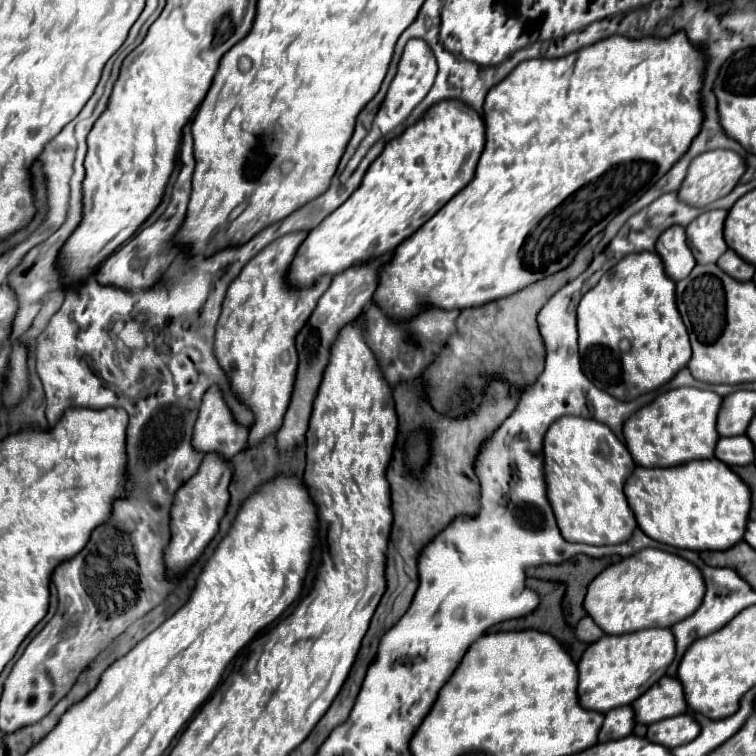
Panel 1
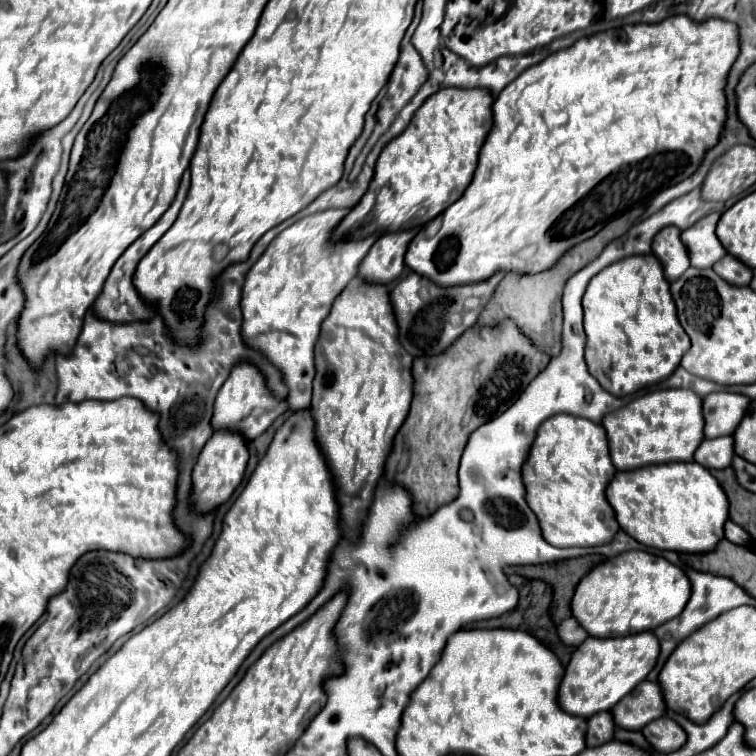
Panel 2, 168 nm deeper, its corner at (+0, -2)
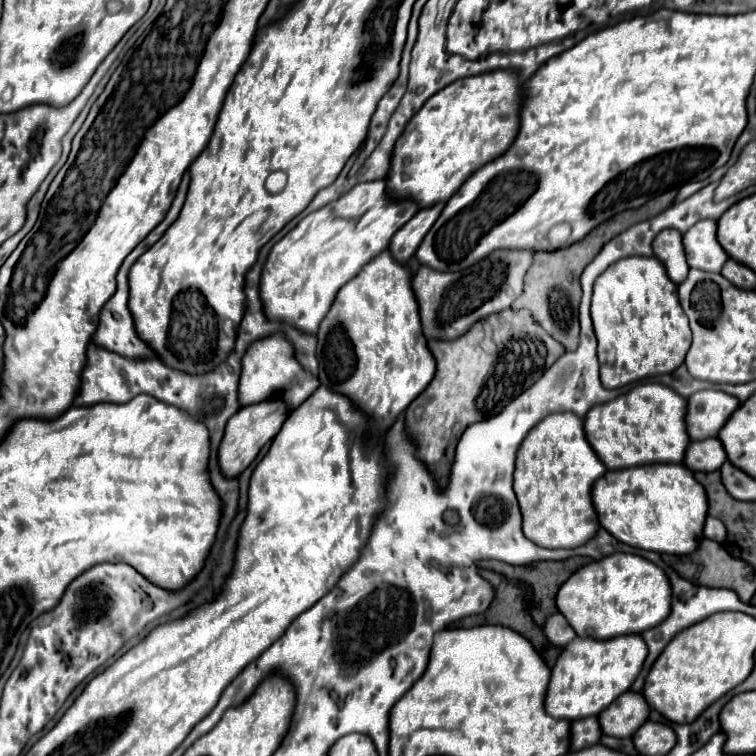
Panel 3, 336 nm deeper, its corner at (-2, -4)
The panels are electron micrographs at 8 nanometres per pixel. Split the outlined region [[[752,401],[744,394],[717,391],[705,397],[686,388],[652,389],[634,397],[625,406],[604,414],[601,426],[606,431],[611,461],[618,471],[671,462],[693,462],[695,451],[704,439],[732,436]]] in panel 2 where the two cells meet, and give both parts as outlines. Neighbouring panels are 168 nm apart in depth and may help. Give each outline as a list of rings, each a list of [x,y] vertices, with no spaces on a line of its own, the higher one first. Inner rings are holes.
[[[686,388],[652,389],[639,397],[634,397],[625,406],[604,414],[600,422],[606,431],[611,461],[618,471],[631,471],[636,468],[671,462],[693,462],[695,451],[703,442],[704,418],[702,397],[694,390]]]
[[[717,391],[702,397],[704,439],[732,436],[752,401],[744,394]]]

